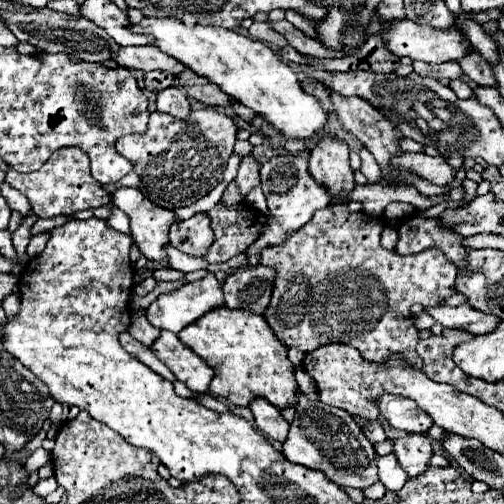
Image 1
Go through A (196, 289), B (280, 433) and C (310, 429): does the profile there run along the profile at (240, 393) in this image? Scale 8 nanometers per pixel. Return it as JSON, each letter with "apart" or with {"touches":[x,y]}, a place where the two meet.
{"A":{"touches":[200,317]},"B":{"touches":[267,400]},"C":{"touches":[296,396]}}

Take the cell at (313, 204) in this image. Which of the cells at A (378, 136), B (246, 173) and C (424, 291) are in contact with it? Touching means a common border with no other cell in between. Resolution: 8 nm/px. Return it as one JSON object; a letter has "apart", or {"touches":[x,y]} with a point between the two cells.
{"A":"apart","B":{"touches":[259,174]},"C":{"touches":[291,232]}}

